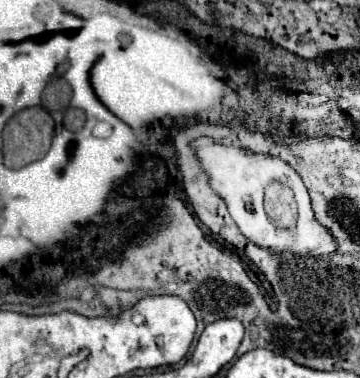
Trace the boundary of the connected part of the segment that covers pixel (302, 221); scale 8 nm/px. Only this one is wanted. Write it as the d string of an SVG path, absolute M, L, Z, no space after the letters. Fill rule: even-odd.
M199 138L197 142L193 142L193 148L195 148L205 172L209 174L209 182L211 182L213 190L225 200L225 204L231 212L231 218L237 222L241 234L247 240L251 240L253 244L257 244L261 248L267 248L273 254L291 252L293 258L321 260L321 258L327 258L327 256L331 256L333 252L339 250L339 244L333 238L331 230L325 228L323 224L315 222L315 212L311 208L311 200L309 200L307 188L303 186L301 178L281 158L263 156L263 154L247 154L245 150L235 148L235 146L215 144L209 138ZM271 182L283 182L283 184L291 186L291 190L295 192L295 200L297 200L297 206L299 206L299 220L297 220L295 232L273 228L273 224L265 216L263 192L265 192L265 186L271 184Z

